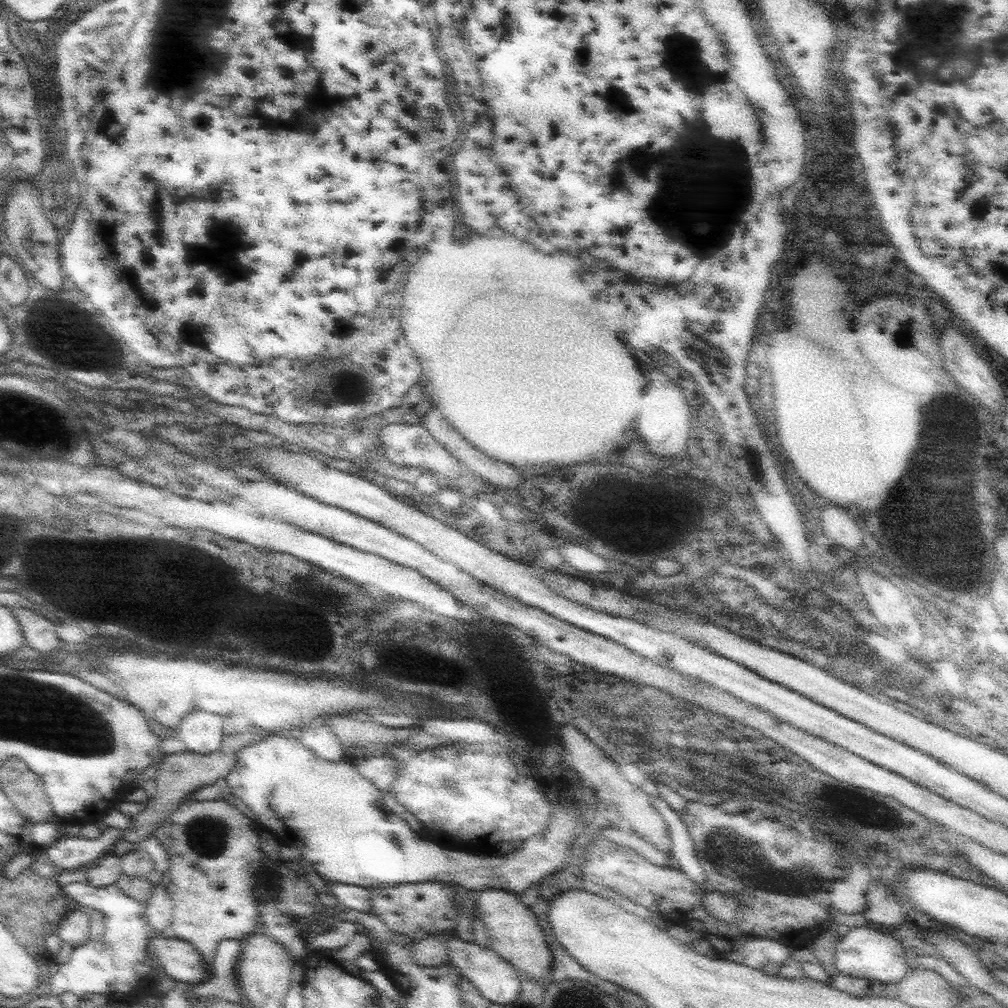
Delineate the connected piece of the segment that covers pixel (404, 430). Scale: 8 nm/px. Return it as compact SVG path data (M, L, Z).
M393 424L393 426L385 426L379 434L379 444L383 446L383 454L385 458L395 464L395 466L423 466L425 470L429 472L439 472L443 474L445 478L455 478L457 474L463 474L467 470L467 466L459 464L453 456L449 456L447 448L443 444L437 444L429 434L427 430L421 426L421 424L411 424L411 426L405 426L405 424Z

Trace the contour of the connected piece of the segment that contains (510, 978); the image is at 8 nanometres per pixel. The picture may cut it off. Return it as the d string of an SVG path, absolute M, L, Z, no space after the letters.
M449 936L447 938L447 954L449 954L449 962L453 962L453 966L461 972L461 976L465 980L471 982L471 986L475 986L483 998L487 998L493 1006L503 1006L509 1002L515 1002L521 994L521 982L519 982L519 974L517 970L513 970L509 966L509 962L505 962L499 954L495 954L491 948L483 948L477 946L475 942L463 942L457 936Z

